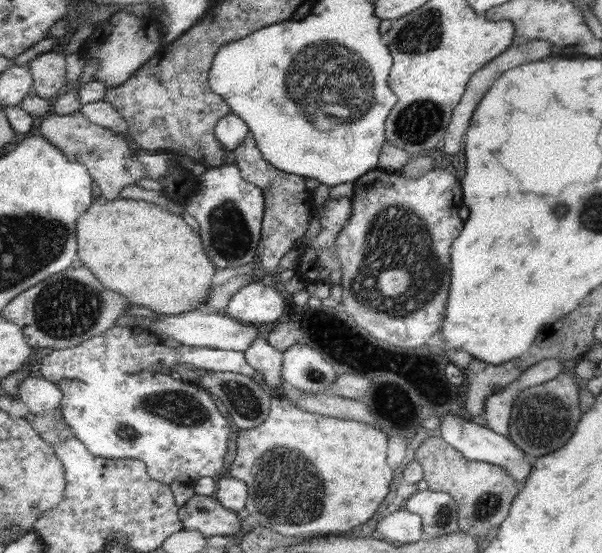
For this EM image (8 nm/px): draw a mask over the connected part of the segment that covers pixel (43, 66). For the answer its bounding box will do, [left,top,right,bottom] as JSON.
[30,51,69,100]

